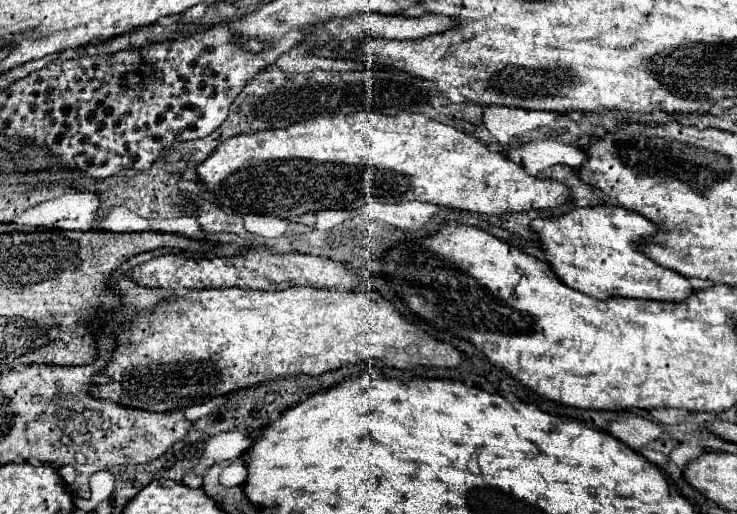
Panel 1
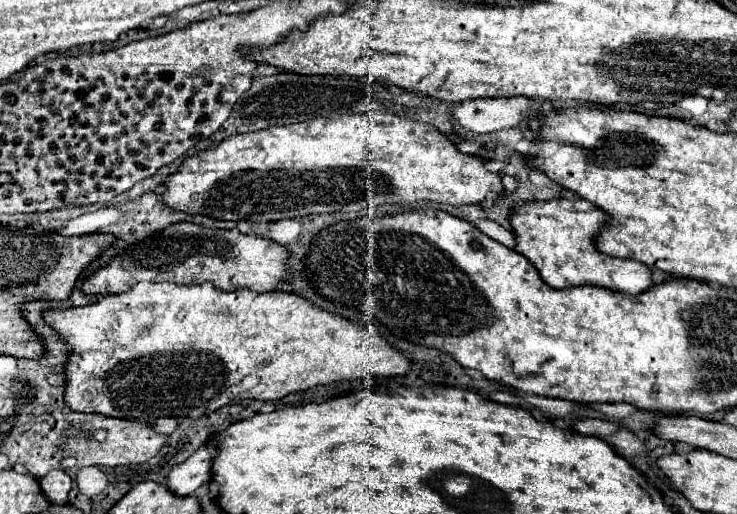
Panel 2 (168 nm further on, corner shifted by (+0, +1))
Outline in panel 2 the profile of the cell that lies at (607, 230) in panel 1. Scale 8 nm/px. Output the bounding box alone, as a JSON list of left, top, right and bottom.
[510,199,654,295]

